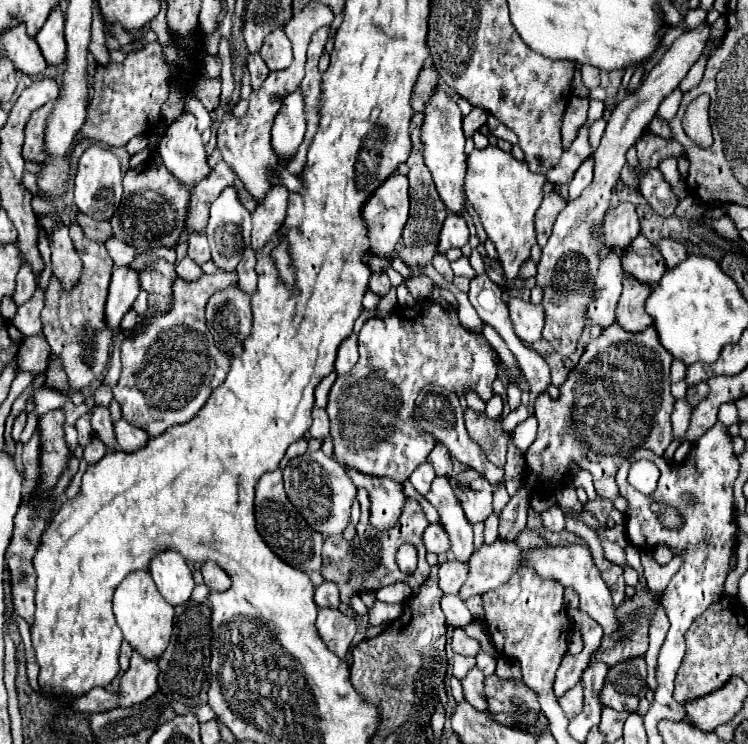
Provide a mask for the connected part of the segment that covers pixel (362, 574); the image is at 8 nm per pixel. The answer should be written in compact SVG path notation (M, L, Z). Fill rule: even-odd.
M364 488L358 490L358 500L360 500L360 520L356 526L356 538L352 542L348 542L340 536L326 536L324 548L322 548L324 560L322 560L322 568L320 568L322 578L328 582L334 582L340 588L340 602L346 604L348 608L350 608L350 598L354 594L368 592L368 590L374 592L374 590L380 590L380 588L394 584L394 582L408 582L408 586L414 588L414 586L424 584L430 576L430 564L424 558L426 550L422 544L422 534L428 526L428 520L426 520L422 506L412 498L406 500L398 522L390 530L378 532L370 526L370 520L368 520L370 518L370 500L368 500L368 492L364 492ZM402 544L414 544L418 548L418 568L410 576L402 574L396 566L396 560L394 560L396 550Z

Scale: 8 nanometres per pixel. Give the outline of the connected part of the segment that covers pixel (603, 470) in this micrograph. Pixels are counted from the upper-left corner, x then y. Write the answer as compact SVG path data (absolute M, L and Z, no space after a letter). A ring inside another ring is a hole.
M614 322L614 324L608 326L608 328L604 328L602 334L594 340L594 344L588 344L588 348L586 348L586 352L582 354L578 366L570 372L568 380L560 386L560 392L562 392L560 398L558 398L558 400L550 400L550 396L544 392L544 394L540 394L540 396L536 398L536 402L534 402L534 416L536 416L536 420L538 420L538 434L536 434L536 440L532 442L532 446L528 448L528 452L526 452L526 466L528 466L528 478L526 478L526 482L528 482L528 486L538 488L538 490L534 490L536 494L552 494L552 492L556 492L556 490L560 490L562 486L568 484L570 462L576 462L580 468L584 468L584 470L588 470L588 472L592 474L592 478L594 478L594 488L596 488L598 496L608 498L608 500L614 500L614 498L618 496L618 492L616 492L616 482L614 482L614 478L616 478L616 468L618 468L634 450L638 450L638 448L648 448L648 450L652 450L654 454L662 456L664 450L668 448L668 444L674 440L674 436L672 436L672 424L670 424L670 414L672 414L672 408L674 408L674 396L670 394L670 364L672 364L672 356L668 356L668 352L664 352L664 348L662 348L662 344L660 344L660 340L658 340L658 336L656 336L656 328L654 328L654 326L648 326L646 330L636 332L636 334L626 332L618 322Z

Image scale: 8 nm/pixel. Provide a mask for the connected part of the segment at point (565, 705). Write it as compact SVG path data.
M578 682L574 688L570 688L562 698L558 698L558 704L560 704L560 708L564 710L564 714L568 718L574 718L576 714L580 714L582 712L582 704L584 704L582 684Z

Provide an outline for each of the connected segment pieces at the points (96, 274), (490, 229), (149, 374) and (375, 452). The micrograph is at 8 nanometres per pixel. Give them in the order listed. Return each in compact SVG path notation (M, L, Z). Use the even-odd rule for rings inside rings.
M78 224L70 226L70 238L84 262L84 272L72 292L64 292L60 282L56 278L50 278L46 304L42 310L42 326L44 336L52 348L50 358L60 358L62 368L68 376L68 386L72 390L82 390L84 386L98 380L108 364L108 346L114 332L108 332L108 328L104 328L104 300L108 296L108 280L112 276L114 262L108 256L104 244L88 240Z
M486 146L484 150L474 150L468 160L468 190L466 196L472 202L478 218L494 242L506 280L514 280L520 266L530 258L530 248L536 244L534 217L542 204L542 186L546 178L542 174L530 172L526 162L514 160L512 154L498 150L498 146Z
M218 270L212 276L204 274L192 282L176 278L172 284L170 310L150 318L144 332L122 342L122 374L112 394L122 408L122 418L146 430L148 438L192 420L210 398L210 392L224 382L232 354L216 348L206 328L204 308L214 292L234 284L236 272L226 270Z
M422 300L410 308L396 308L392 316L386 318L370 318L358 332L358 354L360 360L352 368L352 372L338 376L328 398L328 418L330 418L330 436L334 440L334 456L342 466L356 468L368 476L384 476L394 482L404 482L408 476L426 462L428 454L436 446L436 438L420 428L414 420L414 400L420 390L428 384L440 384L454 394L466 394L474 390L484 402L494 396L492 384L496 380L496 362L498 354L484 340L482 334L466 330L456 310L444 308L440 304Z

